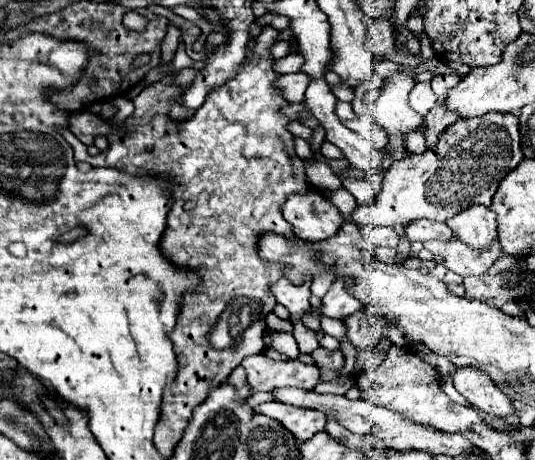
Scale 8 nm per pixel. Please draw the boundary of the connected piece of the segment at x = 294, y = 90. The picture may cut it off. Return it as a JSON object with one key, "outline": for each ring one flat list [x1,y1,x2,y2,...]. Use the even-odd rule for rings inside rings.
{"outline":[[292,73,292,75,280,75,272,87,284,97,288,103,300,103,304,101,304,91,308,87,308,77,304,73]]}

